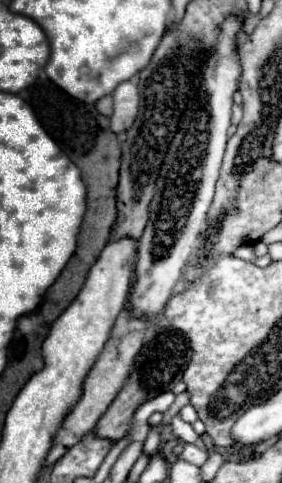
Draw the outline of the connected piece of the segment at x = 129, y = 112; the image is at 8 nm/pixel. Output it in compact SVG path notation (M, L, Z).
M132 81L120 83L114 89L112 99L114 99L114 113L110 117L112 131L120 133L120 131L130 129L130 125L134 123L134 117L138 115L138 103L140 103L136 85Z

